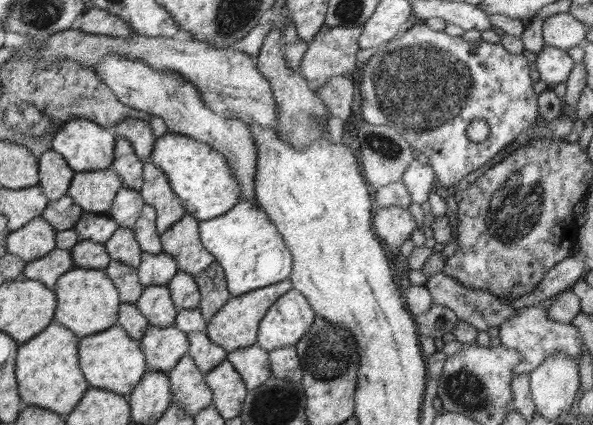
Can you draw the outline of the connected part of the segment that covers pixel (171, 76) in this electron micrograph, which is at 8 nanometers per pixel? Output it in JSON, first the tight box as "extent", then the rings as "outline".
{"extent":[94,55,257,203],"outline":[[[102,55],[102,62],[94,66],[98,79],[106,84],[114,96],[126,107],[144,111],[150,116],[164,119],[168,131],[198,140],[220,151],[241,187],[241,199],[255,203],[254,172],[257,163],[257,145],[246,121],[233,116],[214,114],[193,84],[186,78],[166,70],[154,70],[142,60],[130,60],[124,55]]]}

